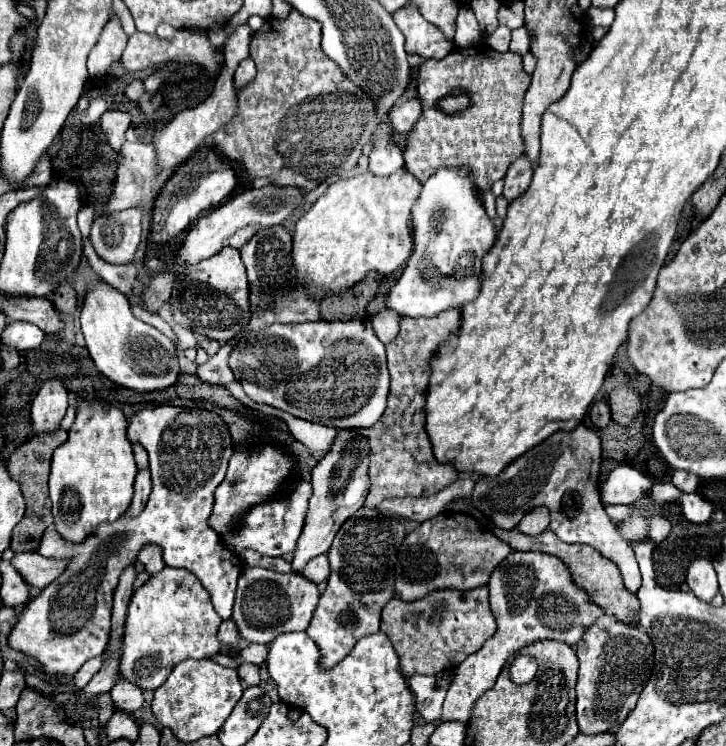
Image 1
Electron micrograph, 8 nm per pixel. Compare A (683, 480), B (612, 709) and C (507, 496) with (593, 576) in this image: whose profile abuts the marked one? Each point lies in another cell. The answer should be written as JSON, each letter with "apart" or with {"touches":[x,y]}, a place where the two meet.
{"A":"apart","B":{"touches":[618,619]},"C":{"touches":[600,553]}}

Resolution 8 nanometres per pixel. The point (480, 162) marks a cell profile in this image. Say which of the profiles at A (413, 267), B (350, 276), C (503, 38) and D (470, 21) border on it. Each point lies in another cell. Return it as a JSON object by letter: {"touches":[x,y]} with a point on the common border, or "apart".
{"A":{"touches":[458,166]},"B":{"touches":[413,174]},"C":{"touches":[495,49]},"D":{"touches":[469,46]}}

